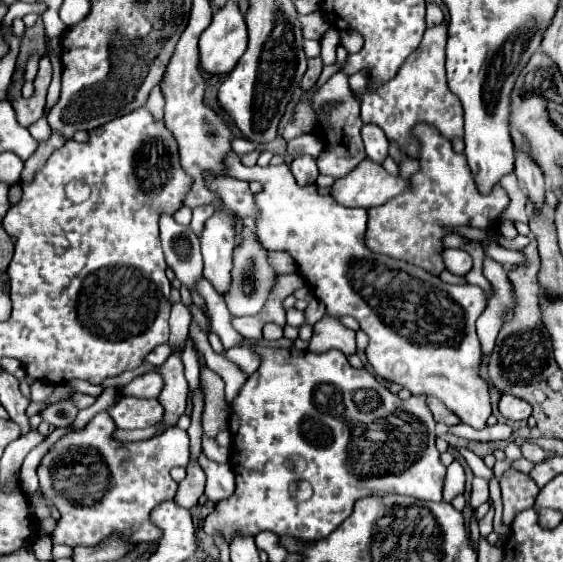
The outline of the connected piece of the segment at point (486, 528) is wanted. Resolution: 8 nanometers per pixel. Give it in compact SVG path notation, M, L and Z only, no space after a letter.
M490 505L490 509L485 517L479 522L479 531L483 537L487 537L491 532L493 532L493 518L494 518L494 505Z

